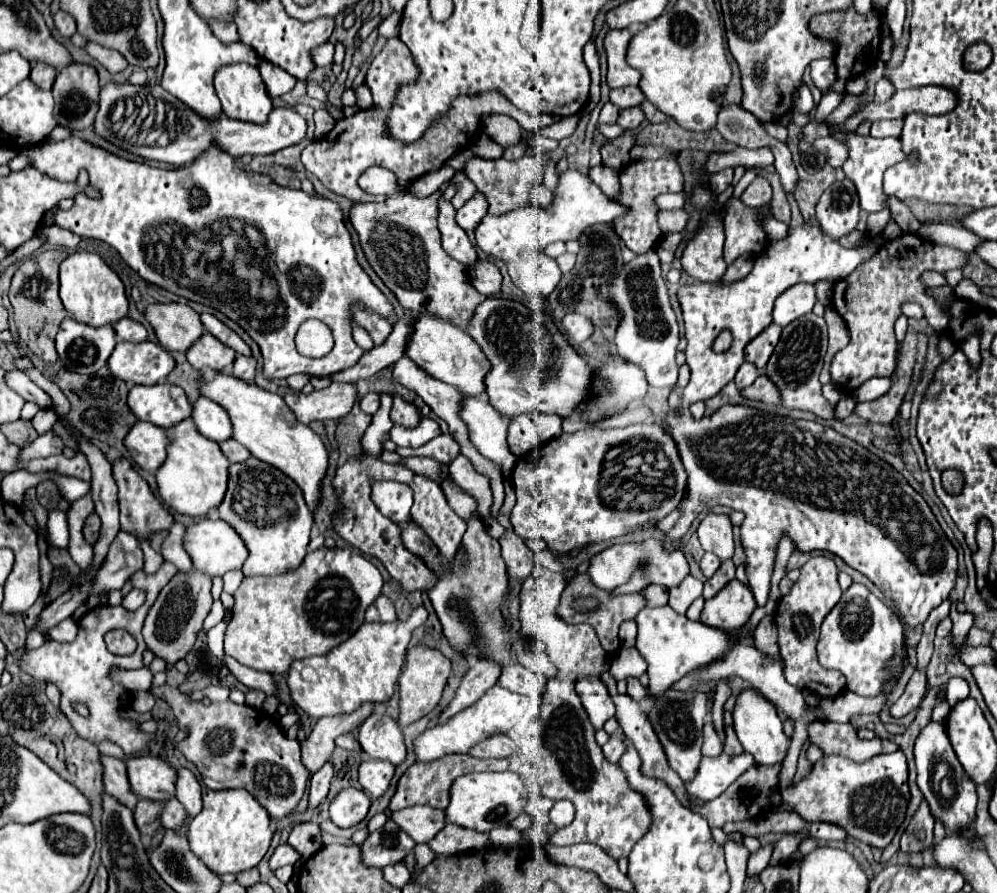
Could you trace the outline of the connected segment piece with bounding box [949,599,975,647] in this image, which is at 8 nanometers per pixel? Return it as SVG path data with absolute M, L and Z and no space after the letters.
M951 599L951 611L949 617L953 619L953 643L959 647L967 635L967 631L973 627L973 619L975 615L973 613L960 613L954 606L954 600Z

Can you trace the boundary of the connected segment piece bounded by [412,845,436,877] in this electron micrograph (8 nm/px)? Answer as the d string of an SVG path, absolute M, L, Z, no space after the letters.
M417 845L417 847L414 848L414 853L416 865L412 877L419 874L423 868L431 863L436 857L436 854L430 849L429 845Z

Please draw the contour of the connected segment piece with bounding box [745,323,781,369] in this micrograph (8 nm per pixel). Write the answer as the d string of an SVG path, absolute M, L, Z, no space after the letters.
M771 323L763 333L759 333L747 347L745 347L745 361L757 365L759 369L765 369L777 341L781 335L781 327Z

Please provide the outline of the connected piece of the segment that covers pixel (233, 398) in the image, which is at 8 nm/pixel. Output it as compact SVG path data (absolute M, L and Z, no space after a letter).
M215 373L213 377L203 377L199 381L199 391L203 397L217 401L229 415L233 425L233 439L251 451L253 457L281 469L287 473L305 495L309 507L313 507L319 499L319 485L327 469L327 451L321 443L319 435L311 431L311 427L299 423L291 409L287 409L285 401L277 393L263 391L255 383L239 381L227 373Z

